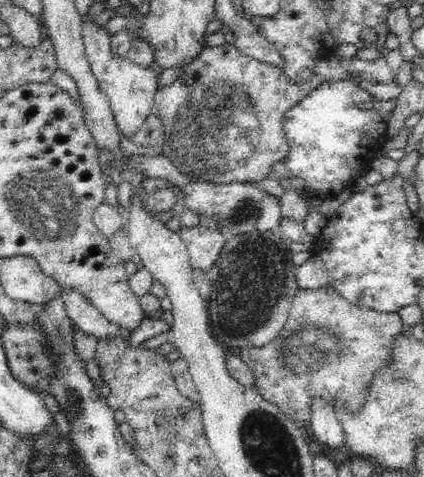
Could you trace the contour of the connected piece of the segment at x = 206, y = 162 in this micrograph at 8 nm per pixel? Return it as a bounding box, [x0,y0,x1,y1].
[152,42,321,184]

